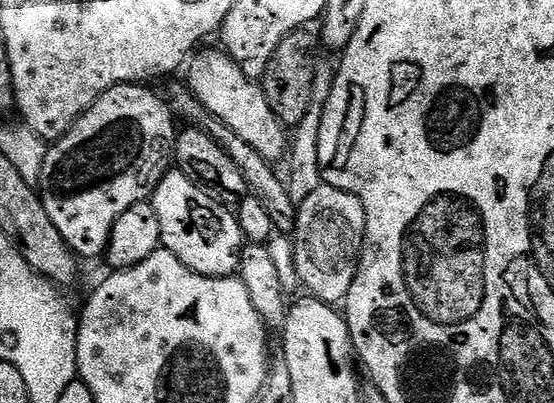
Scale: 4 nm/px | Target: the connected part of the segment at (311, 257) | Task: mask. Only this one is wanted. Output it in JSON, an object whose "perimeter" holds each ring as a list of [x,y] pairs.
{"perimeter":[[[295,219],[292,233],[294,271],[307,288],[305,291],[331,306],[345,301],[347,288],[358,275],[365,239],[366,232],[358,232],[350,220],[326,220],[326,224],[310,224],[310,228],[302,228],[301,222]]]}

